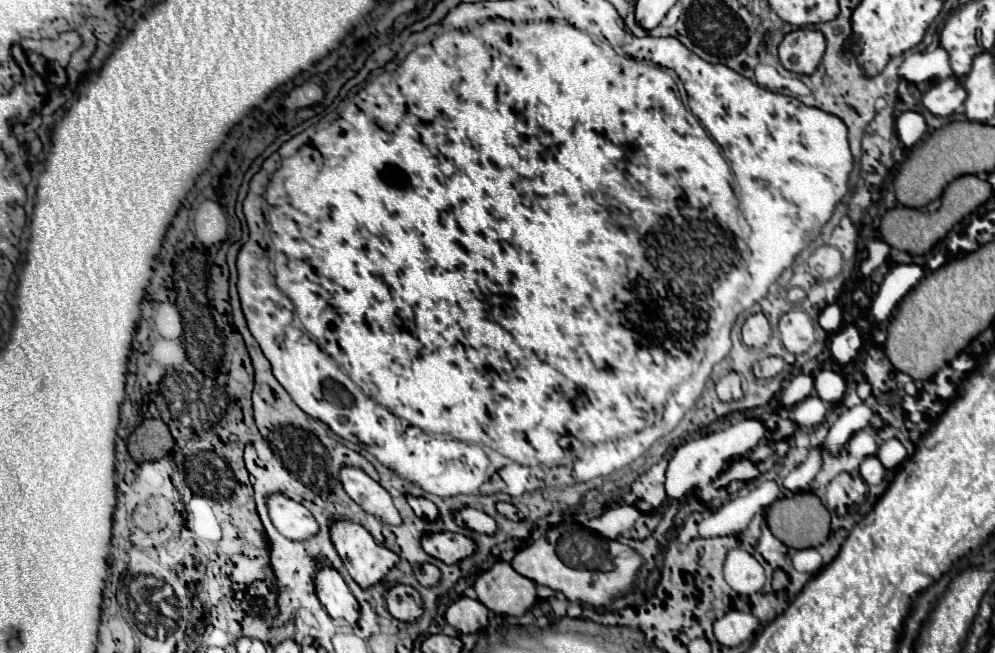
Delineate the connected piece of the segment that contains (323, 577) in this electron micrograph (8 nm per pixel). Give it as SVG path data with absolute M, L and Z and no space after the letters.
M322 567L316 573L316 593L332 619L346 619L348 623L356 623L360 615L360 605L356 597L350 593L342 575L334 567Z

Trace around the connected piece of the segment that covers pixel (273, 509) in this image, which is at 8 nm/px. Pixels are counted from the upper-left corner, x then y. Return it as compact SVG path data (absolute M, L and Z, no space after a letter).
M284 493L268 495L266 505L274 527L284 537L294 541L304 541L318 533L318 523L312 517L312 513L302 503L288 499Z

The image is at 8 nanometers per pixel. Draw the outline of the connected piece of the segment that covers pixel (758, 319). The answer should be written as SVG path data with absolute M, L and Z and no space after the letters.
M754 313L742 325L742 337L748 347L764 347L770 341L770 323L764 313Z

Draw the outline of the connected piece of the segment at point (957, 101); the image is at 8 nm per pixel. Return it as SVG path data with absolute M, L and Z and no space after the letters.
M950 75L948 79L942 79L940 83L934 83L922 97L922 105L940 117L950 117L960 109L964 103L964 87L962 81L956 79L956 75Z

